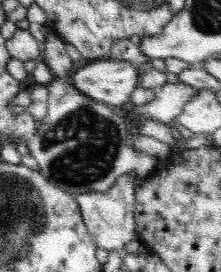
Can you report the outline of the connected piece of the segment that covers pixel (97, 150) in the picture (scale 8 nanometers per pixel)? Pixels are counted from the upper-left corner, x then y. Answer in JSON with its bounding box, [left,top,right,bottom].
[27,34,159,195]

